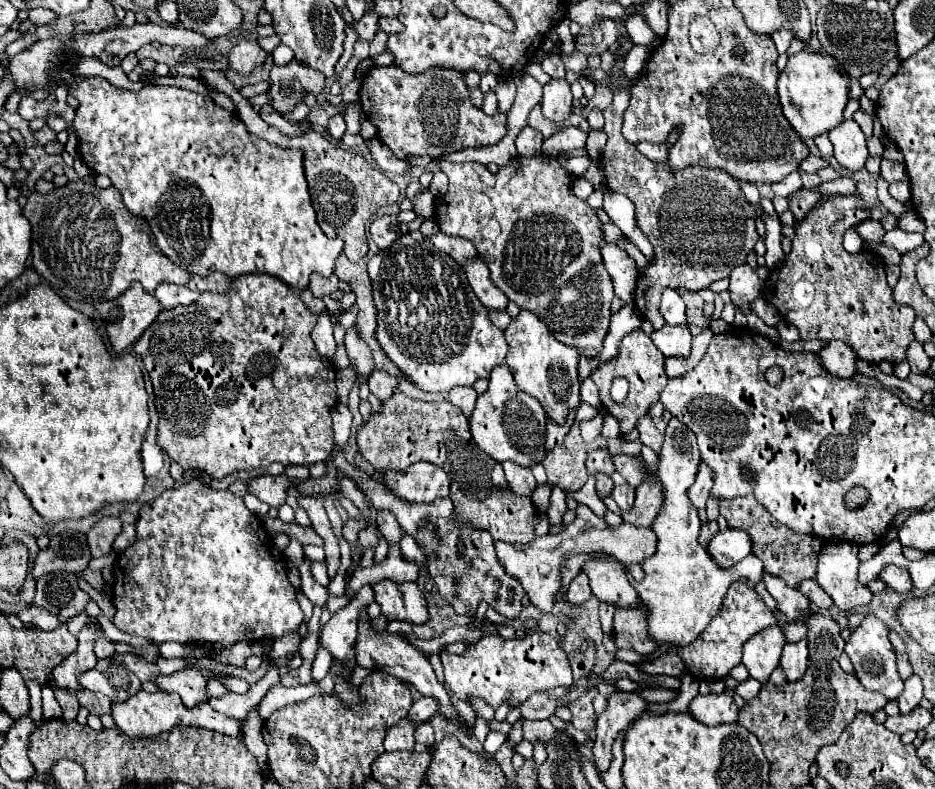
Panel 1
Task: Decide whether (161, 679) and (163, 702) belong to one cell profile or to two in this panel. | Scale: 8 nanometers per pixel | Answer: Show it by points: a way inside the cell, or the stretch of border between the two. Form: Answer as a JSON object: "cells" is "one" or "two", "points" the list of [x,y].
{"cells":"two","points":[[159,691],[179,694],[181,696],[182,702],[184,702],[184,704],[189,707],[195,706],[196,704],[202,703],[203,701],[208,701]]}

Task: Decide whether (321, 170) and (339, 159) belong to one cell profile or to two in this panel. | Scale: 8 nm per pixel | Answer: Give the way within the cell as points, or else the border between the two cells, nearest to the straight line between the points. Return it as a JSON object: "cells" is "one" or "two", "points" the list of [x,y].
{"cells":"one","points":[[329,163]]}

